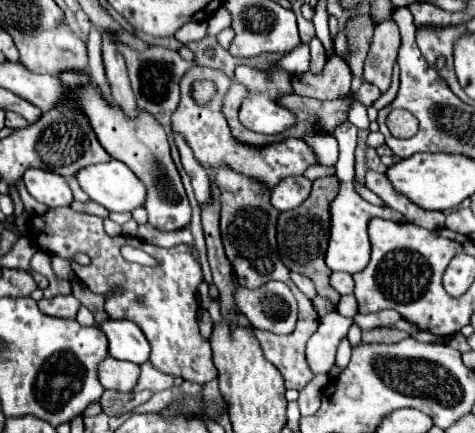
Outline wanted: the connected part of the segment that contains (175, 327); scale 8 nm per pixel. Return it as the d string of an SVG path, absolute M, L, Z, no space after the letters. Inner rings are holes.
M49 208L45 214L29 218L29 238L39 244L39 250L71 260L75 252L91 256L91 266L79 266L71 262L73 272L93 292L105 296L105 310L113 320L135 322L151 344L151 364L165 374L181 376L183 380L205 384L217 378L217 368L211 358L209 340L199 334L197 324L197 286L203 280L201 264L191 256L191 250L183 244L173 248L159 248L149 242L141 242L133 236L107 236L103 220L71 208ZM121 246L135 246L161 260L159 268L147 268L127 262L121 256Z

